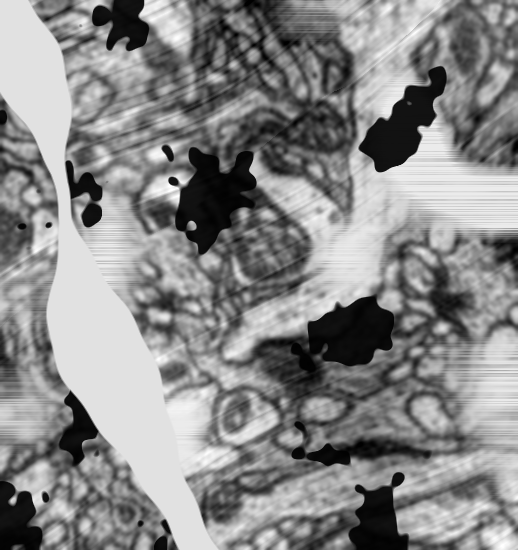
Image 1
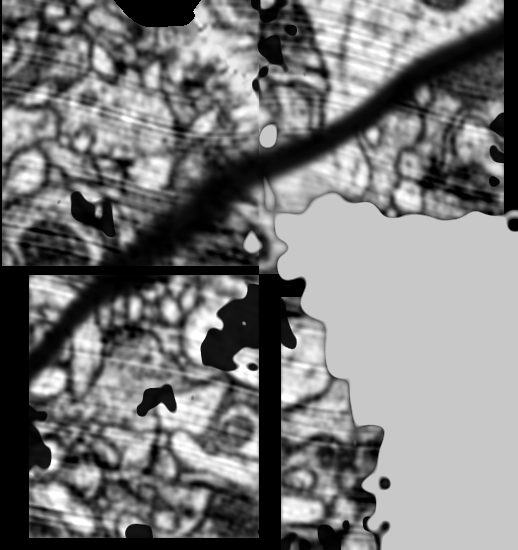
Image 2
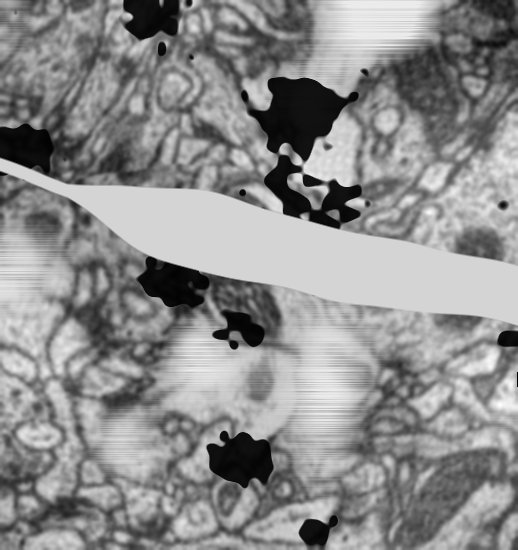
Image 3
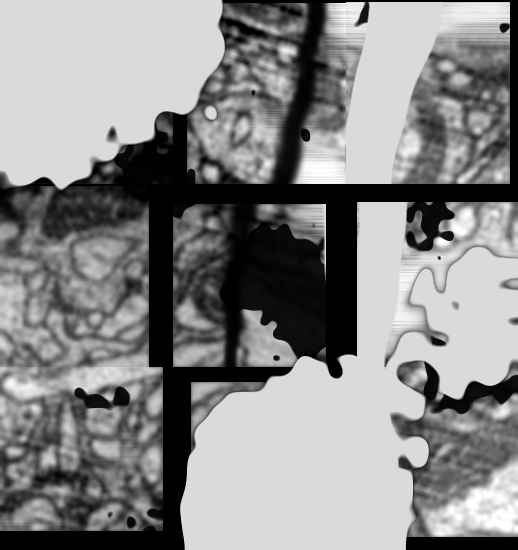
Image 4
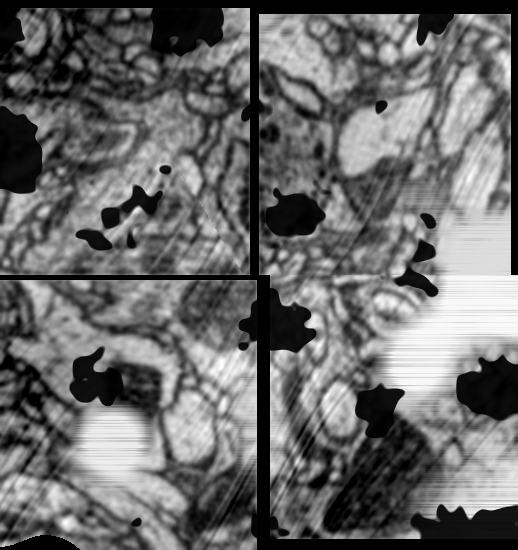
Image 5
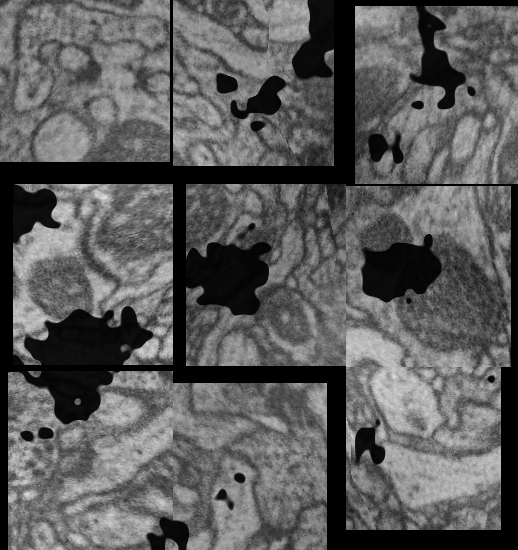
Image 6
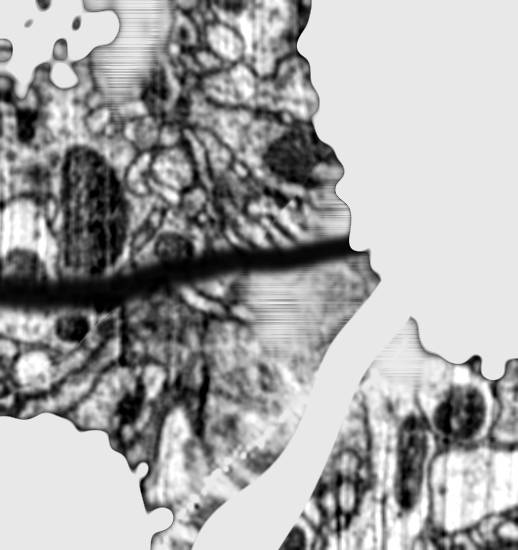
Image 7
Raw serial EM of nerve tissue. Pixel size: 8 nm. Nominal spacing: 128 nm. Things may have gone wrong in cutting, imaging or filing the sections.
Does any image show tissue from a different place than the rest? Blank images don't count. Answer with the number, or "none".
none

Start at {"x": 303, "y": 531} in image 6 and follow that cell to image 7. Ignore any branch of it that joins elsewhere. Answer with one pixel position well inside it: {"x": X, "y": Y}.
{"x": 347, "y": 466}

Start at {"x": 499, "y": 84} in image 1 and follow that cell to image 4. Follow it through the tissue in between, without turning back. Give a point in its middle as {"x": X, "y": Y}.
{"x": 479, "y": 122}

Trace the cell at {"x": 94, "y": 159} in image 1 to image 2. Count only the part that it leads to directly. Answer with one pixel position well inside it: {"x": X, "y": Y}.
{"x": 114, "y": 172}

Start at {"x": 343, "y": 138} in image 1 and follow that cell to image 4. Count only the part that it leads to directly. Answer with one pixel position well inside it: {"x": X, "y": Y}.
{"x": 255, "y": 162}

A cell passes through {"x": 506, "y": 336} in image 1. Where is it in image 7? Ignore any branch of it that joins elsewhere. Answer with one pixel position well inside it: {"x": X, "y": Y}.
{"x": 460, "y": 408}

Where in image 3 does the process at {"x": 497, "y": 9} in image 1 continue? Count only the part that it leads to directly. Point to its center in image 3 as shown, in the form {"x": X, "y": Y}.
{"x": 464, "y": 46}

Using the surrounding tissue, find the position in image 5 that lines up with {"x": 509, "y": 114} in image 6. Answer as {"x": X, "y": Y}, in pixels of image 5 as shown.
{"x": 227, "y": 142}

